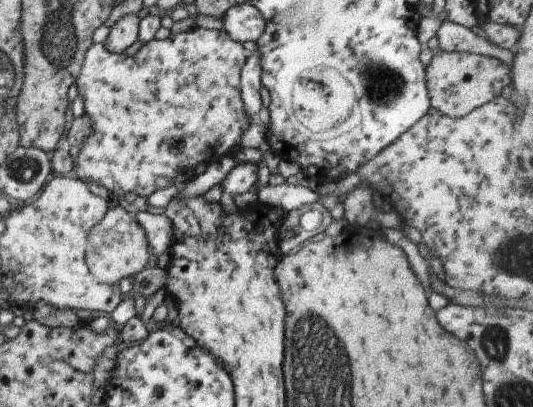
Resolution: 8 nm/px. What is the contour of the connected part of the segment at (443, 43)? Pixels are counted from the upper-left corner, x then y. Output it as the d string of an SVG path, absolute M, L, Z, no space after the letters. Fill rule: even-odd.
M447 19L443 20L435 35L439 51L465 52L487 56L500 61L510 71L515 49L503 49L492 44L485 36L476 34L471 28L453 23Z

